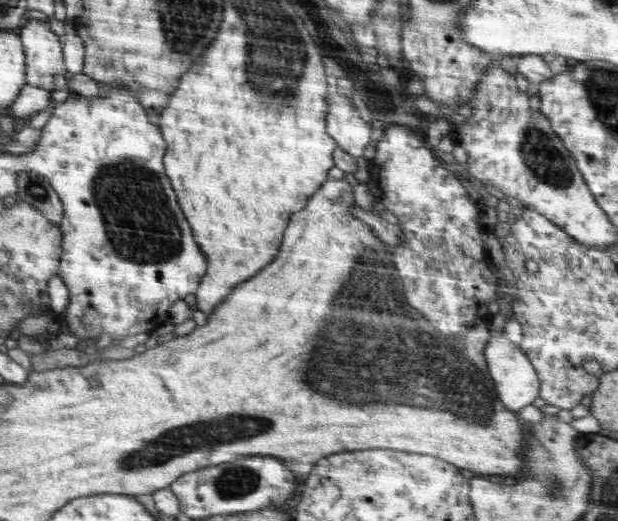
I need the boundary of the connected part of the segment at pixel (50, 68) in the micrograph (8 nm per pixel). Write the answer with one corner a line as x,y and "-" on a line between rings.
26,19
18,30
25,52
24,86
52,92
55,76
65,74
63,41
51,31
50,24

